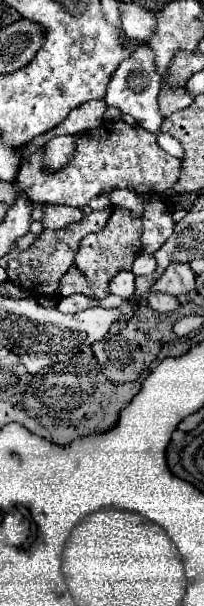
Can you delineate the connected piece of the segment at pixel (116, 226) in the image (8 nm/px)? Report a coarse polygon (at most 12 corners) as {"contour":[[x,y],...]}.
{"contour":[[115,207],[81,239],[63,297],[107,297],[111,275],[139,255],[143,219]]}

